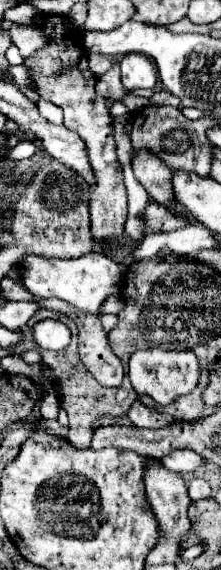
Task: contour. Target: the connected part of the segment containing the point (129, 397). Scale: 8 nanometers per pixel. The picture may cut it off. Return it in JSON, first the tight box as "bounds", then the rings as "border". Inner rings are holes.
{"bounds":[23,308,137,448],"border":[[[41,308],[27,324],[27,330],[25,332],[25,340],[23,340],[23,350],[29,350],[29,346],[35,346],[33,342],[33,336],[31,336],[31,330],[33,326],[41,320],[41,318],[55,318],[55,320],[63,320],[67,322],[69,330],[71,330],[71,344],[63,350],[63,352],[55,352],[55,374],[61,376],[61,386],[63,386],[63,392],[61,392],[61,404],[63,408],[67,410],[69,414],[69,434],[67,434],[67,440],[75,446],[75,448],[89,448],[91,446],[91,438],[93,438],[93,428],[95,428],[95,420],[99,418],[119,418],[119,416],[125,416],[129,406],[137,400],[137,394],[133,390],[133,386],[129,384],[129,378],[125,376],[123,384],[119,388],[107,388],[107,386],[101,386],[89,372],[87,368],[81,364],[79,360],[79,354],[77,354],[77,328],[75,324],[59,314],[59,312],[51,312],[51,310],[45,310]]]}

